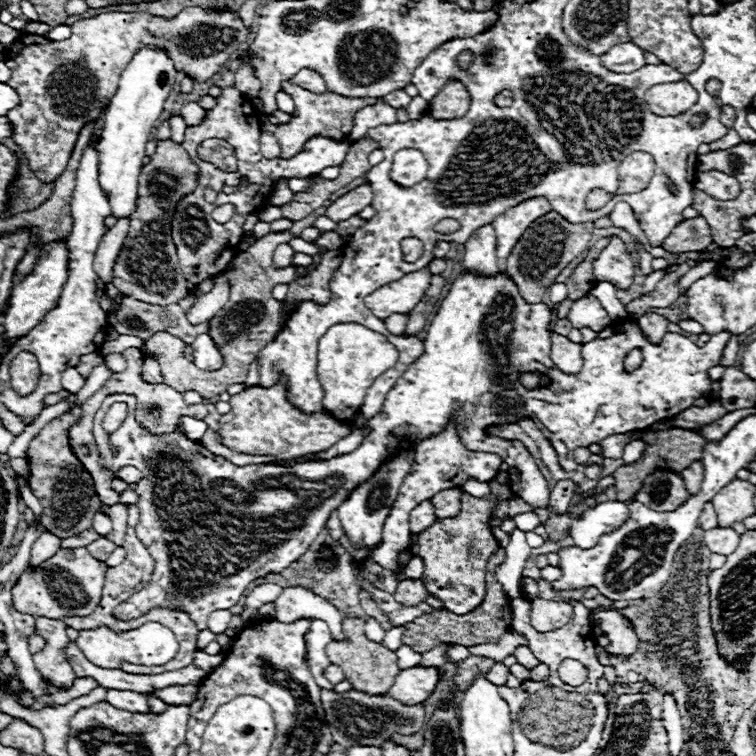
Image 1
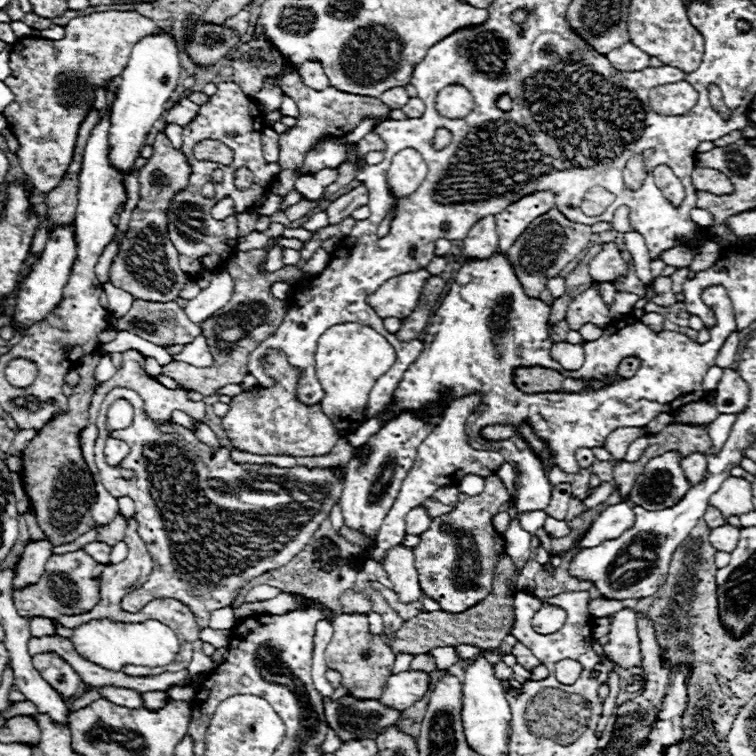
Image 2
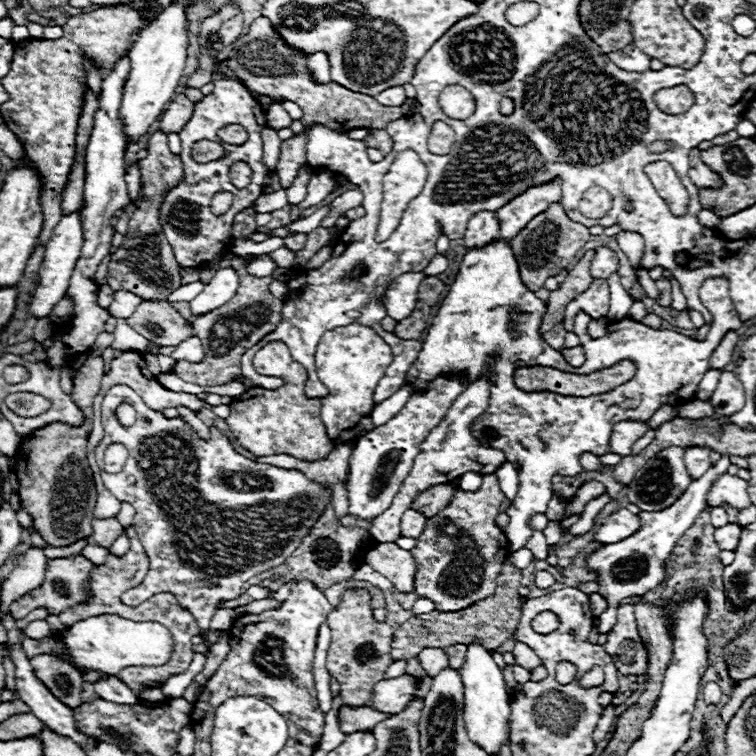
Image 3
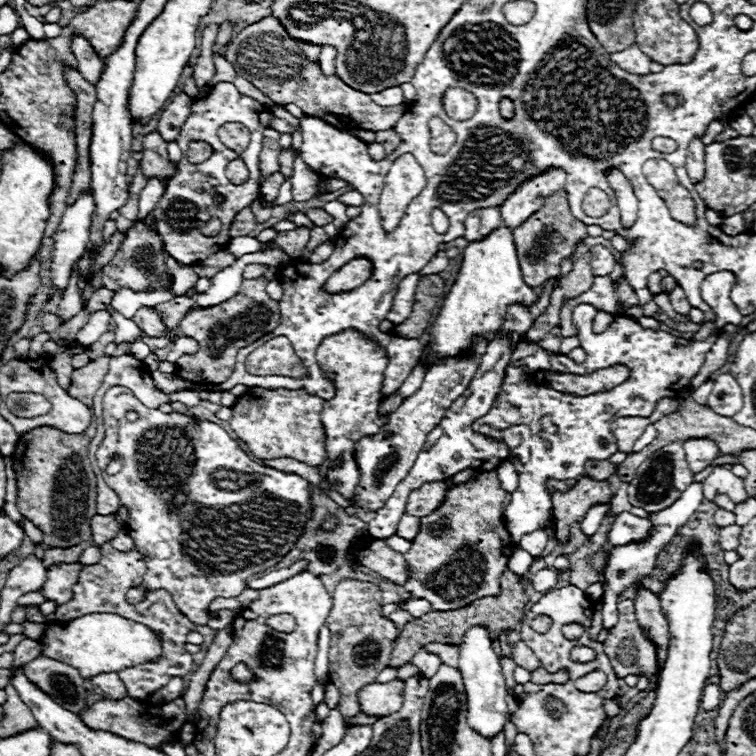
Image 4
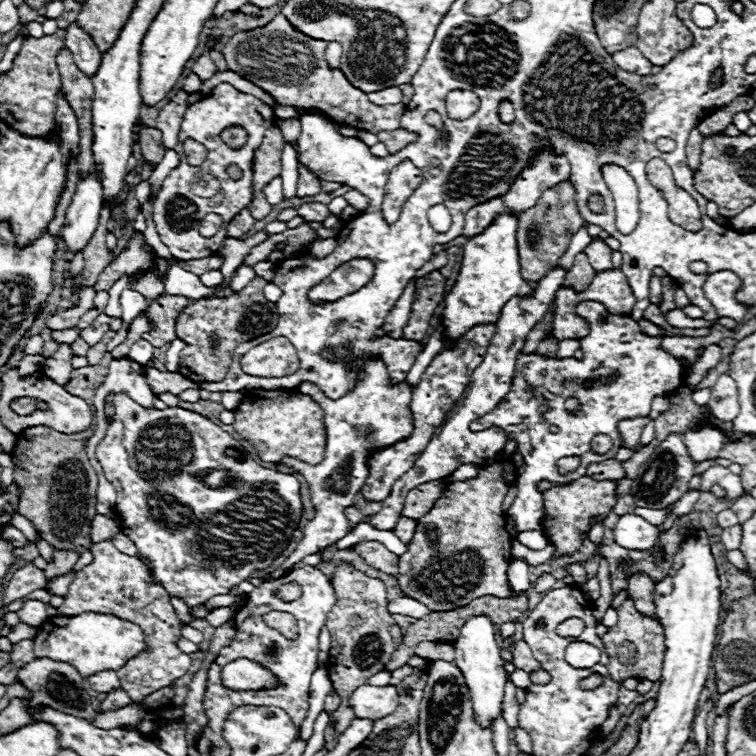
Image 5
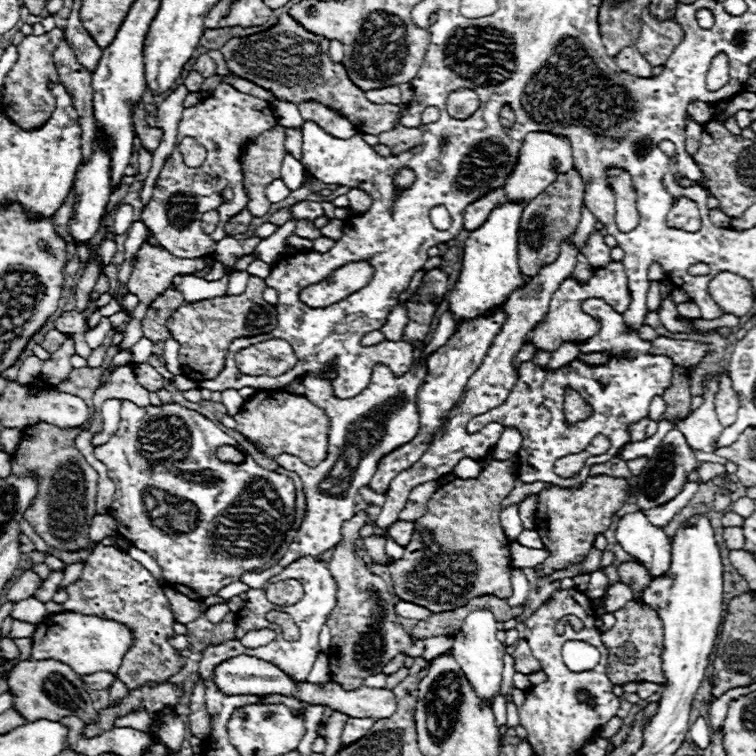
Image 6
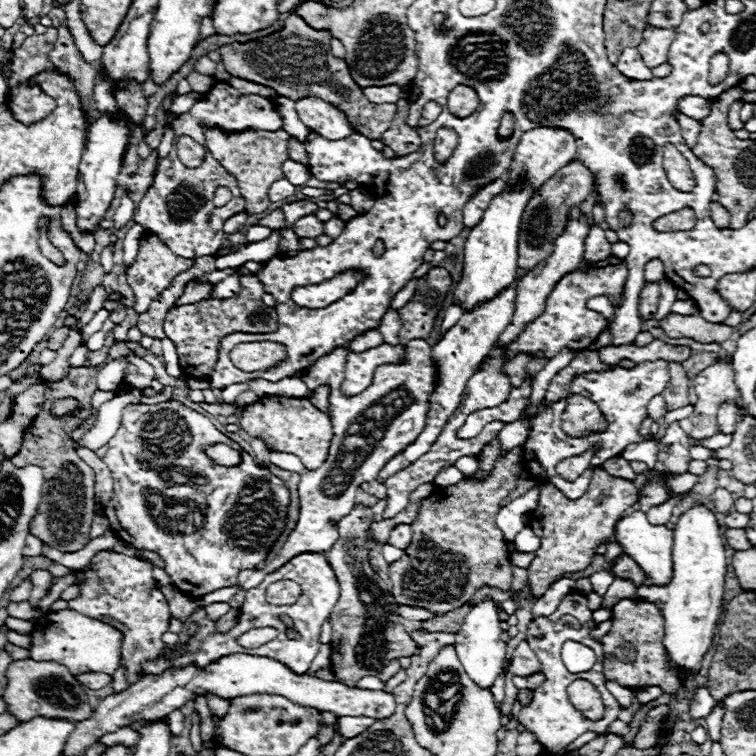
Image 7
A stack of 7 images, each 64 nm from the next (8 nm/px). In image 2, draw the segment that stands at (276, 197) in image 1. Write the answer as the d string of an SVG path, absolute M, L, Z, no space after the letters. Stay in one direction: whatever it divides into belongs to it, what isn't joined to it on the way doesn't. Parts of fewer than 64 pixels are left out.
M290 72L286 74L282 80L280 80L280 88L286 96L290 96L296 104L298 104L298 118L296 118L296 126L288 128L284 134L279 136L280 153L278 163L282 166L282 172L278 174L274 186L270 192L286 198L286 194L294 188L294 180L298 178L298 174L294 172L296 166L302 164L310 144L320 138L320 136L346 136L366 114L372 114L372 116L386 116L386 112L390 110L392 112L392 118L396 120L407 119L407 116L401 109L391 109L382 104L378 98L370 98L370 96L356 96L356 94L348 94L348 92L340 92L332 86L328 86L326 90L322 92L316 92L308 86L304 86L300 82L300 76L298 72Z

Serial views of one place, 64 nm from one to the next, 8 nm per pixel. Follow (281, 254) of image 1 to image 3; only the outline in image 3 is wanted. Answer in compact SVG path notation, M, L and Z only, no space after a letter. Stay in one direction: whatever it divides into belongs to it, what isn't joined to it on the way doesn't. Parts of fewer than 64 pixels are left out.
M264 254L264 256L260 256L256 262L252 262L252 264L248 266L248 272L250 272L250 274L254 274L254 276L264 278L264 276L272 274L276 268L278 268L278 266L276 266L276 262L274 262L268 254Z

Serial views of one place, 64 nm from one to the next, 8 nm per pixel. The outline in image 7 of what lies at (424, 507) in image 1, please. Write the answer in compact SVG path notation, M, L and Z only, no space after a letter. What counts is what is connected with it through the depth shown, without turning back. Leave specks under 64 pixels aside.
M398 524L392 528L390 532L390 538L388 538L388 544L400 548L400 550L406 550L408 544L412 540L412 526L410 524Z

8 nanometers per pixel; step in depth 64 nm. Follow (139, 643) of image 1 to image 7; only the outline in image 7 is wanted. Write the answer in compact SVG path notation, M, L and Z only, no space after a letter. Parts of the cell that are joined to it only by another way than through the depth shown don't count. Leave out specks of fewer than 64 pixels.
M60 610L44 614L36 626L30 646L30 658L36 662L58 662L64 664L72 674L84 674L84 672L116 672L116 666L120 666L122 660L122 632L114 626L84 616L76 610Z

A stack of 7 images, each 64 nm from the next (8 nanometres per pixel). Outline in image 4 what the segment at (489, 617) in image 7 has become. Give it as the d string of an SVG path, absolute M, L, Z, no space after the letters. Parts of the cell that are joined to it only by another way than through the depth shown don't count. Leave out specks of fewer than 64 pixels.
M480 626L470 628L464 634L464 642L460 644L460 666L458 666L464 686L466 686L466 704L468 704L468 724L474 732L480 732L484 738L494 738L500 734L510 718L506 704L506 682L502 676L502 666L494 654L488 632Z

